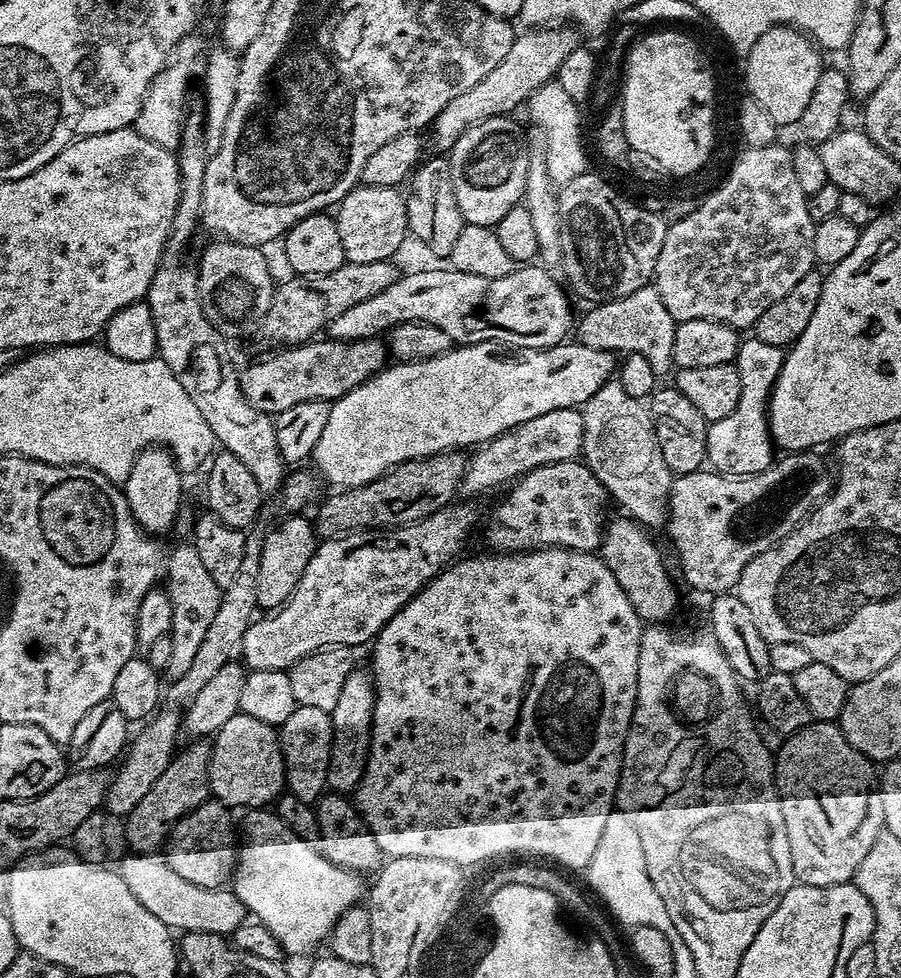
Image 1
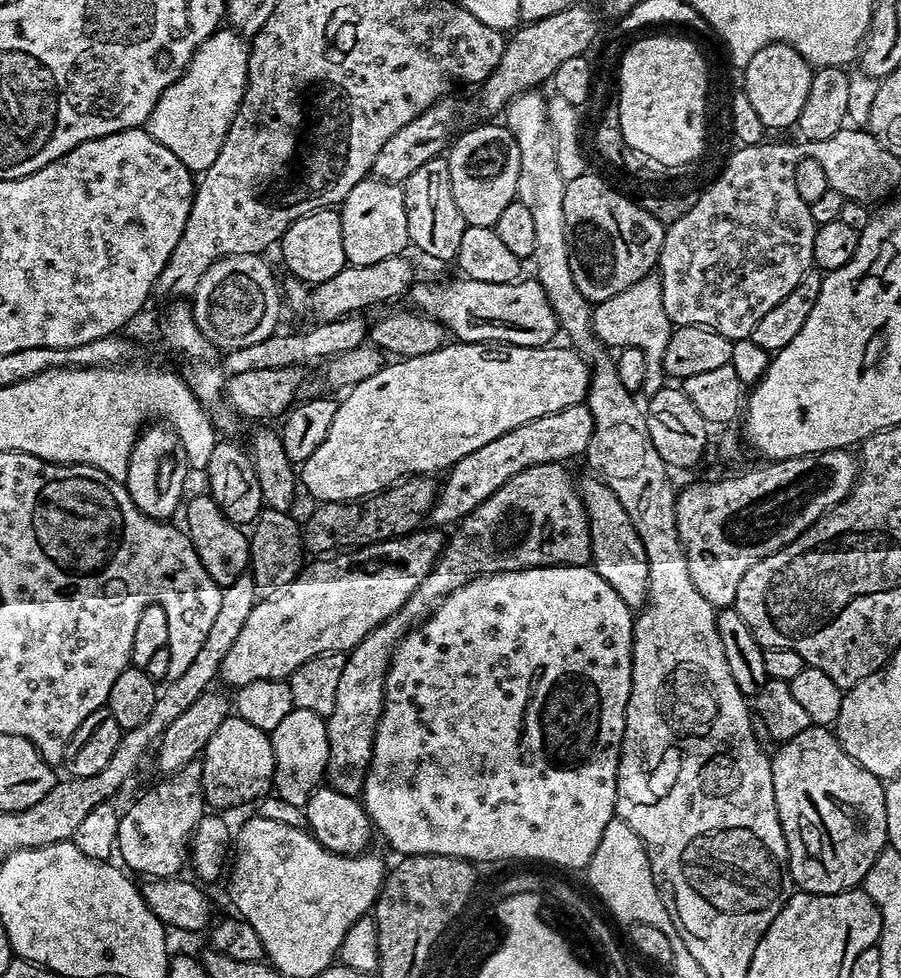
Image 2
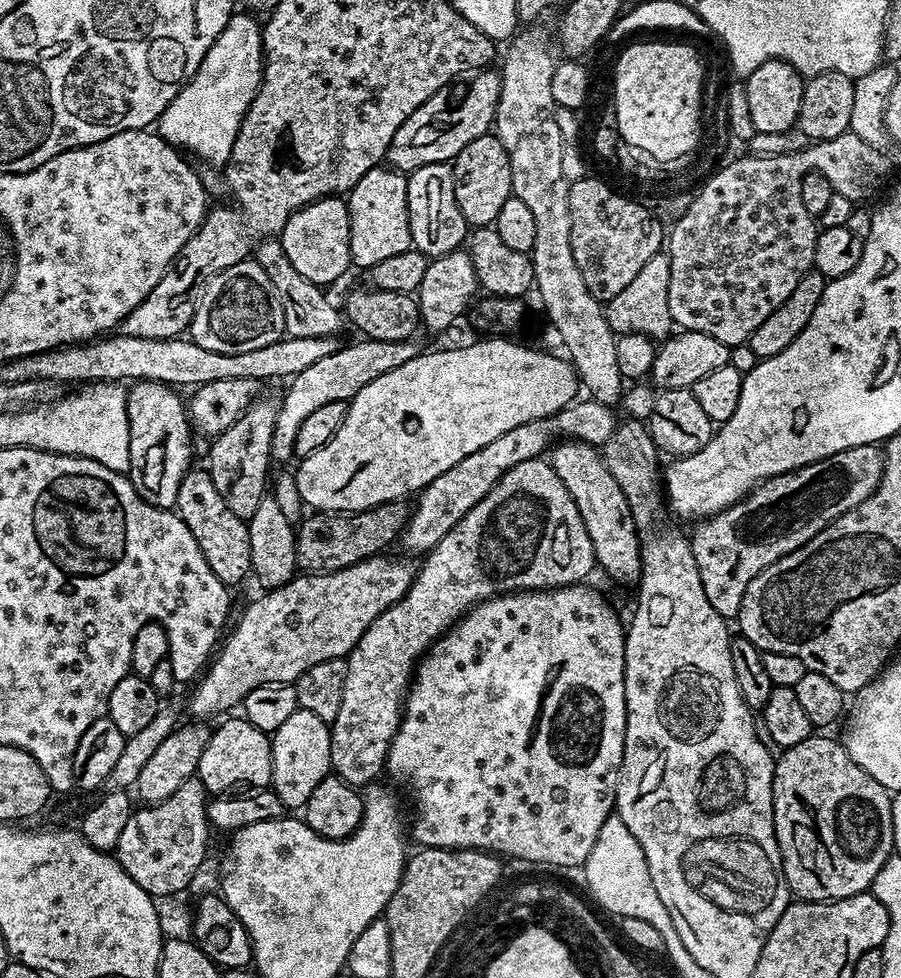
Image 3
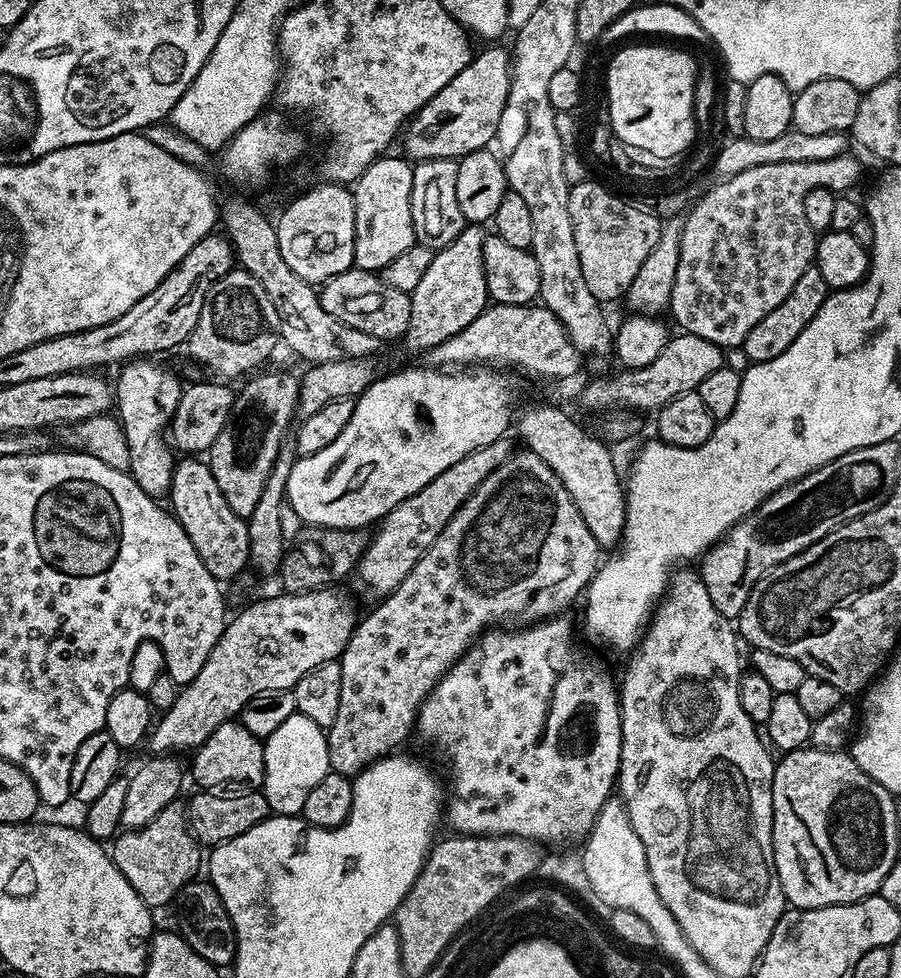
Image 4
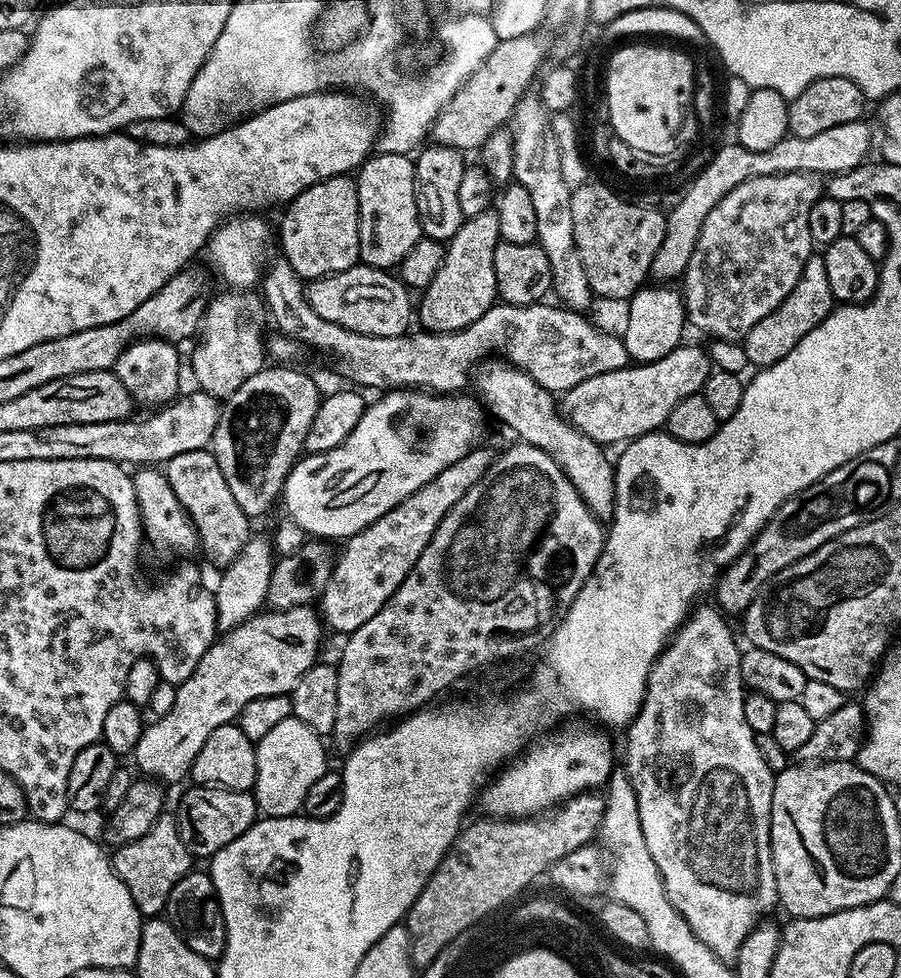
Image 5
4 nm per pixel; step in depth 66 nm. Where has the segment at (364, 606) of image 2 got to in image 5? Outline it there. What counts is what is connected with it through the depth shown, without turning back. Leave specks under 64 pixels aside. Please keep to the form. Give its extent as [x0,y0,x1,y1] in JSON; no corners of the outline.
[134,607,322,785]

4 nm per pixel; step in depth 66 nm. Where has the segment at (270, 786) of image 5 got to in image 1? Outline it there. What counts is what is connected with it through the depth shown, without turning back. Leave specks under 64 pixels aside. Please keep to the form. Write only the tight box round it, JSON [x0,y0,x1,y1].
[279,706,332,802]

